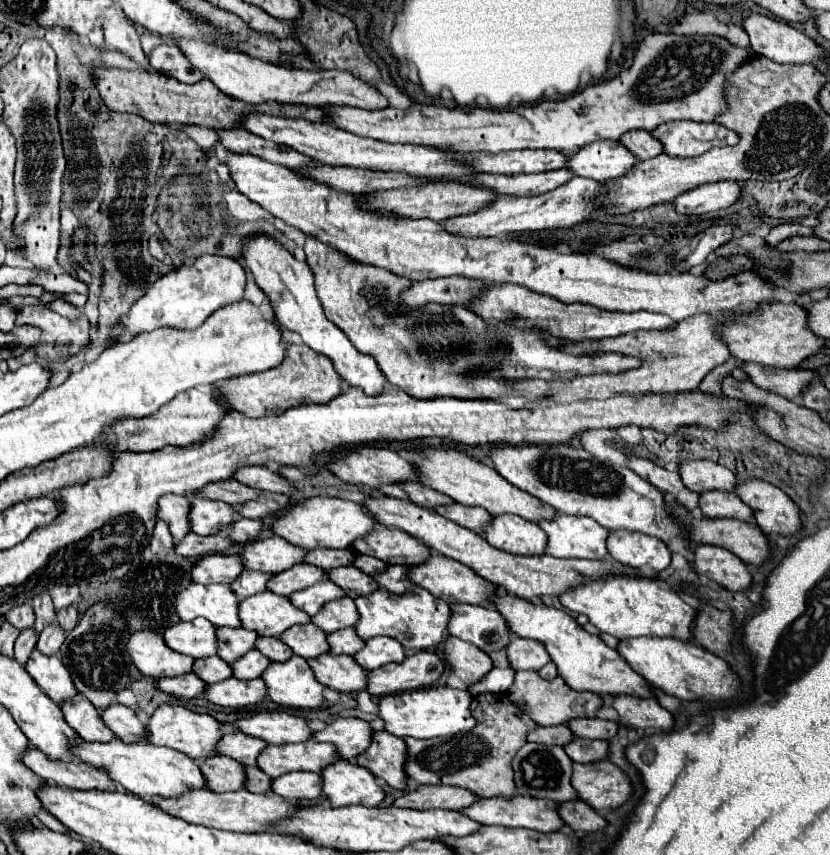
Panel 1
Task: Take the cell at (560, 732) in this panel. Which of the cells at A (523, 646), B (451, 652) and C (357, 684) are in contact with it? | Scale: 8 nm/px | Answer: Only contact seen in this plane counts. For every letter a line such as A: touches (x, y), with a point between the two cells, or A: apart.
A: apart
B: apart
C: apart

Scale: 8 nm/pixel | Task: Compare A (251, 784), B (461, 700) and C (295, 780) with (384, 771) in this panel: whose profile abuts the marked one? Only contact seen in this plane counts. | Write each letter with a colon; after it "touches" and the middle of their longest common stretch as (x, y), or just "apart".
A: apart
B: touches (393, 735)
C: apart

